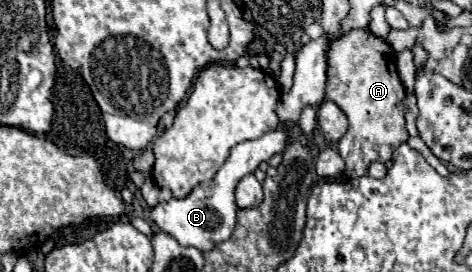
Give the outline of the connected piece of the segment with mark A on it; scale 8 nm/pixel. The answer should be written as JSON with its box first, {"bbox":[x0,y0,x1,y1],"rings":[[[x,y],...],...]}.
{"bbox":[326,29,408,179],"rings":[[[354,29],[328,49],[326,95],[348,117],[350,127],[338,141],[338,151],[346,161],[346,175],[352,179],[368,175],[372,161],[386,163],[396,145],[408,141],[404,121],[404,85],[396,69],[396,55],[390,45],[366,29]]]}

